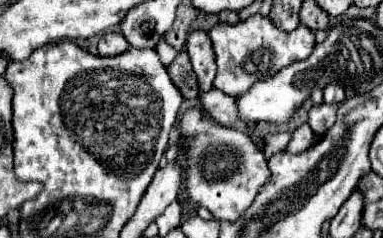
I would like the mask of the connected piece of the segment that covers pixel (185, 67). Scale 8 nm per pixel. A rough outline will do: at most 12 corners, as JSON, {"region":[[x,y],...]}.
{"region":[[187,52],[167,66],[183,98],[199,96],[197,76]]}

